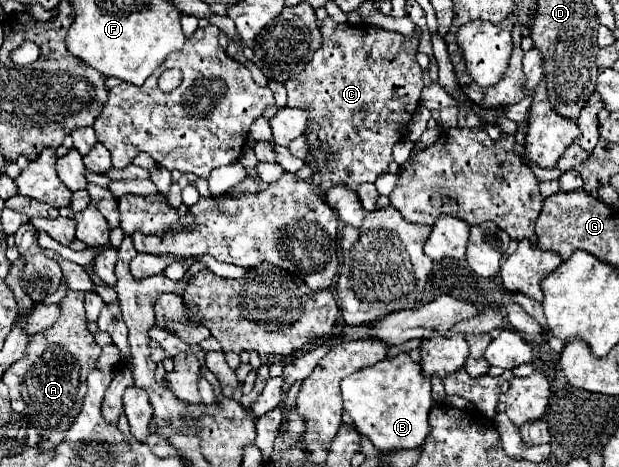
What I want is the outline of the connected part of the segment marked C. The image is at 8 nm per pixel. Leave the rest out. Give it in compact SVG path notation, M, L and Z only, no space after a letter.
M330 17L318 21L318 29L322 33L320 49L314 53L304 71L290 77L284 85L288 91L288 105L300 109L304 107L310 113L306 127L310 157L306 165L312 169L312 185L316 193L324 195L332 187L356 187L362 181L376 181L378 175L388 171L392 147L406 137L406 127L418 109L424 81L422 69L416 61L418 37L414 35L406 37L400 33L382 31L380 27L368 23L338 25Z

